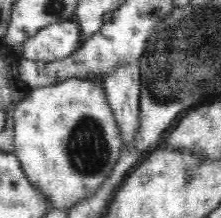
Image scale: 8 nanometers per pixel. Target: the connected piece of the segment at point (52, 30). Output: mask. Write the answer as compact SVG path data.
M77 20L60 21L35 33L21 49L21 58L54 62L69 57L82 45L82 32Z

